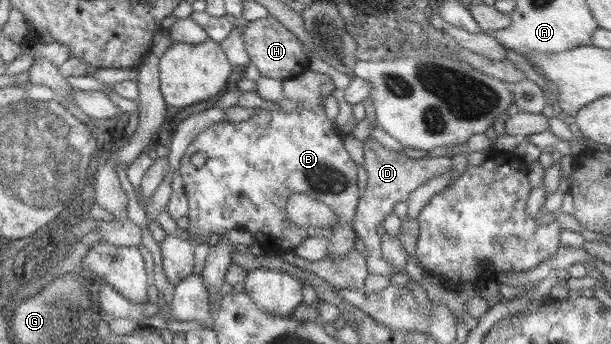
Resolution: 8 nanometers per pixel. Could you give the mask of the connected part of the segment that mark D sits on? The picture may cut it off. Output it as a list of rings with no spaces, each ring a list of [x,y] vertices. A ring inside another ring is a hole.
[[[367,138],[363,143],[363,167],[367,174],[367,182],[360,190],[359,199],[351,218],[353,233],[361,239],[366,251],[367,269],[369,273],[390,277],[399,272],[393,272],[391,265],[385,263],[385,257],[381,257],[380,237],[375,229],[385,219],[386,215],[392,213],[393,205],[399,201],[405,201],[409,193],[418,185],[423,185],[431,177],[437,177],[452,169],[449,156],[423,157],[411,159],[404,153],[383,148],[375,140]]]

